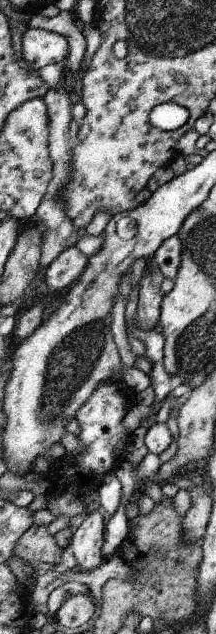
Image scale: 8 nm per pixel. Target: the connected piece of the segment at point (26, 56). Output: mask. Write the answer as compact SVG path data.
M28 27L22 35L22 58L31 69L65 62L69 53L67 38L58 33Z

